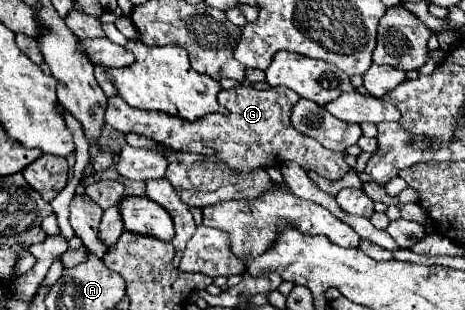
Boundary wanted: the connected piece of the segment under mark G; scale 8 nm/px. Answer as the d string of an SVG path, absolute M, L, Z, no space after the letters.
M240 85L236 89L230 91L220 91L218 95L218 103L222 107L228 109L228 115L220 115L220 113L212 113L210 117L202 117L202 121L196 123L188 123L188 121L178 121L178 117L166 117L166 113L146 113L140 109L134 109L130 105L126 105L126 101L122 101L120 95L112 97L108 101L106 107L106 123L112 125L114 129L122 131L122 133L138 133L144 135L148 139L154 139L158 143L164 143L176 151L182 153L202 153L202 155L216 155L218 159L226 161L226 165L230 165L232 169L258 169L258 167L272 167L272 165L280 165L286 161L296 161L304 171L316 171L318 175L326 177L326 179L340 179L346 171L350 171L350 167L344 163L344 155L342 153L334 153L324 149L318 141L300 135L292 125L290 125L290 109L294 107L294 103L300 97L288 89L288 87L272 87L268 91L258 91L254 87L246 87Z

